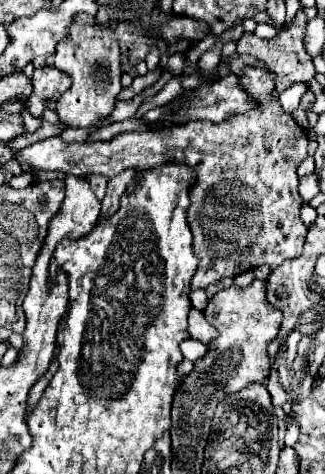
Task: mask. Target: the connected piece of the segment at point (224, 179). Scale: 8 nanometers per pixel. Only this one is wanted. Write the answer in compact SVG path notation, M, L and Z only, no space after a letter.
M246 67L240 83L260 99L260 111L234 115L218 125L190 121L158 131L120 133L106 143L64 143L60 137L50 137L18 151L16 159L28 163L32 171L98 173L106 179L130 167L146 171L166 163L188 165L196 173L196 181L190 185L188 225L194 253L200 259L190 289L206 289L222 277L236 277L258 265L276 269L282 261L300 257L308 231L300 219L302 197L296 175L298 165L308 157L308 137L272 97L274 77L268 69Z

